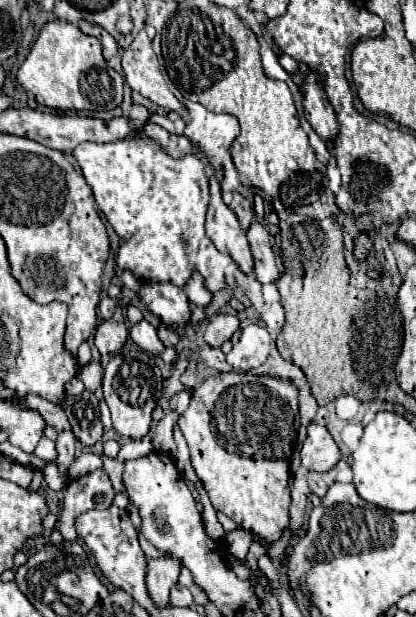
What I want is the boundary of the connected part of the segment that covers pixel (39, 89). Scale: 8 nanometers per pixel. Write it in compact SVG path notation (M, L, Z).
M49 22L41 28L31 52L17 70L17 82L35 96L39 106L53 110L113 110L123 100L123 88L113 84L107 62L101 56L101 42L85 36L75 24Z

